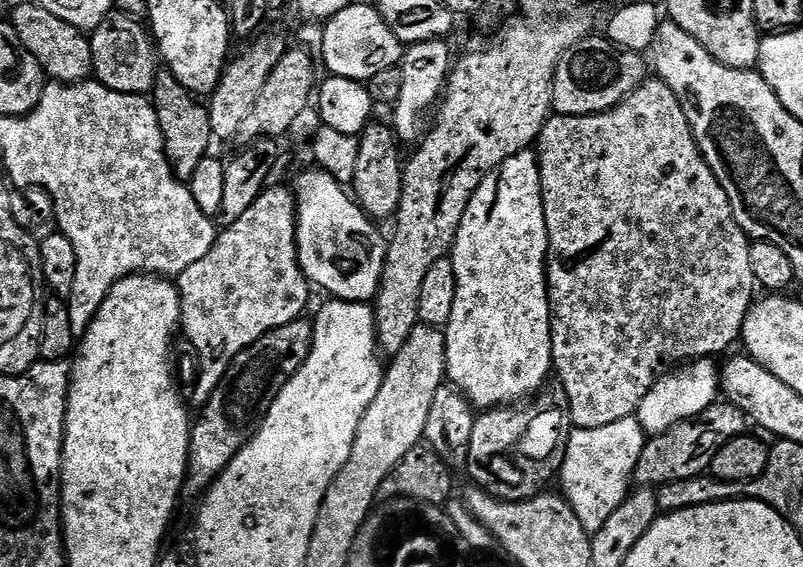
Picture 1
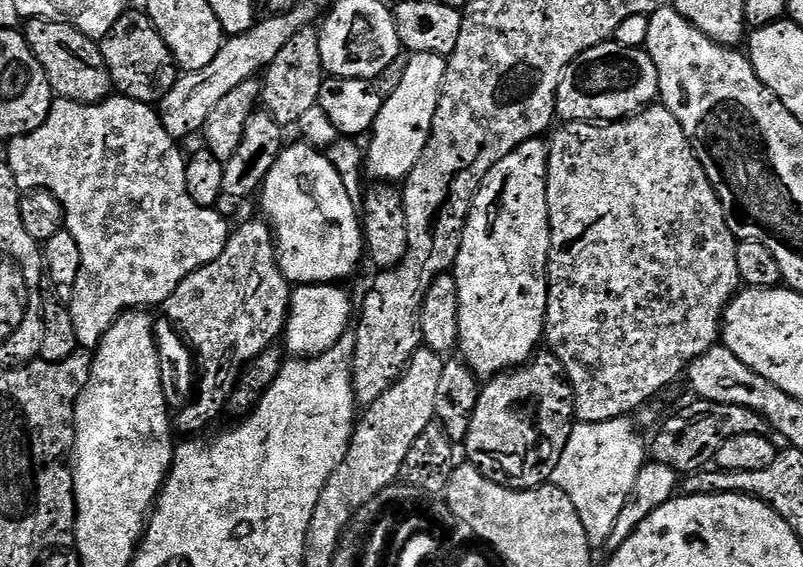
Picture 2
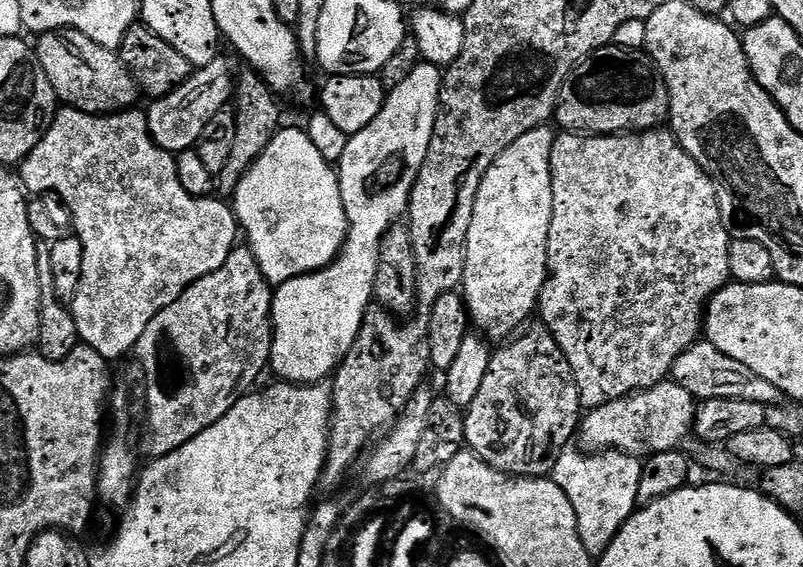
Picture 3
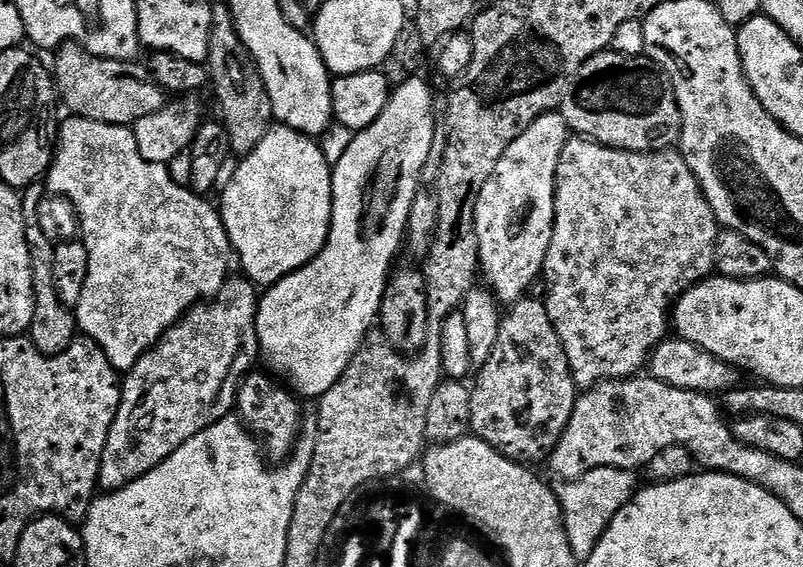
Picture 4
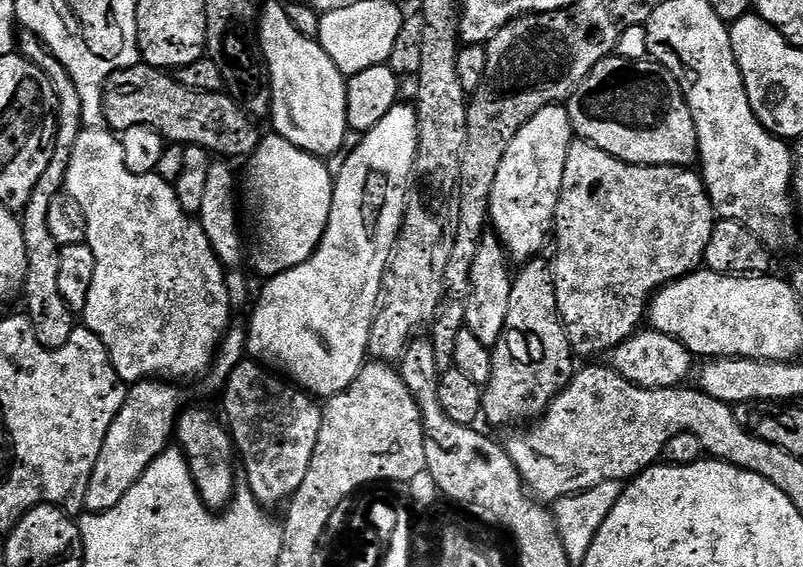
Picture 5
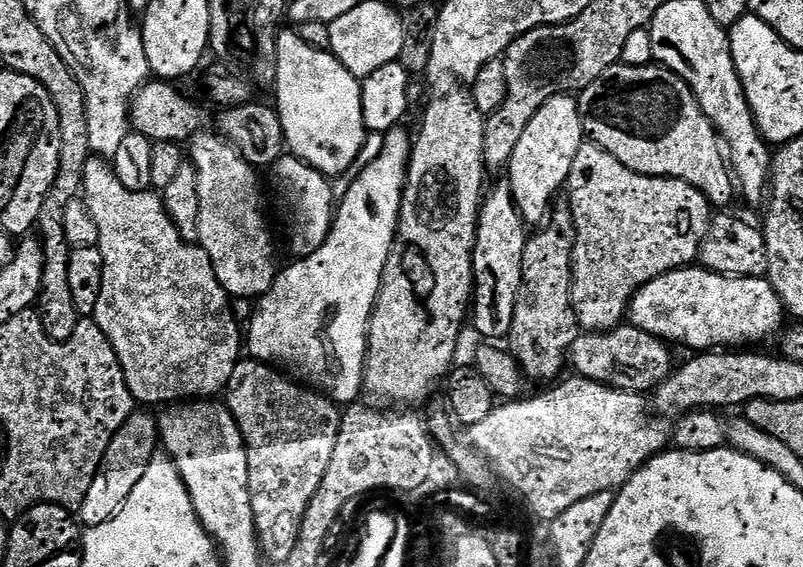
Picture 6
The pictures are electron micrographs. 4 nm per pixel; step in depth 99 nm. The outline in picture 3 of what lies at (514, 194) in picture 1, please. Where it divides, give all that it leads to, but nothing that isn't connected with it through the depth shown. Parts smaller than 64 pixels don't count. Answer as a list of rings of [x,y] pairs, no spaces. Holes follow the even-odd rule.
[[[541,126],[530,130],[522,134],[518,142],[509,146],[492,163],[490,170],[482,178],[474,202],[474,212],[470,218],[470,230],[466,238],[462,295],[464,304],[468,307],[468,319],[474,325],[475,331],[492,342],[507,341],[513,333],[529,323],[528,315],[531,312],[533,315],[537,311],[540,293],[543,292],[544,283],[548,280],[548,235],[552,217],[550,158],[557,138],[557,133],[551,132],[550,129],[551,127]]]

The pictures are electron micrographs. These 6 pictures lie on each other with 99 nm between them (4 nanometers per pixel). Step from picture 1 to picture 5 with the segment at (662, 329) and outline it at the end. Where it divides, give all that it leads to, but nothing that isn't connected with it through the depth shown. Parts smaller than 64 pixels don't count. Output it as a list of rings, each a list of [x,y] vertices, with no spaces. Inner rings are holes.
[[[573,139],[570,150],[566,154],[566,170],[562,174],[562,190],[556,207],[554,221],[554,244],[556,240],[556,260],[554,271],[556,274],[556,301],[560,311],[560,319],[564,322],[564,329],[568,341],[572,344],[573,353],[580,356],[600,356],[611,353],[613,348],[636,335],[640,324],[645,323],[646,313],[650,308],[650,301],[661,288],[688,276],[703,265],[706,246],[710,242],[710,234],[717,222],[717,214],[712,209],[712,199],[704,188],[704,181],[699,171],[691,167],[675,168],[674,166],[642,166],[641,164],[627,164],[610,154],[606,154],[598,146],[589,144],[587,140]]]

